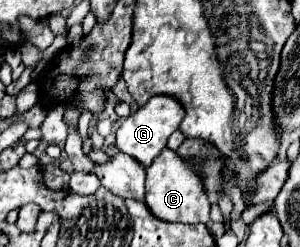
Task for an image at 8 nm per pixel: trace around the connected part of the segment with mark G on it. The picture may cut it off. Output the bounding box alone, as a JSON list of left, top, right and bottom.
[115,96,183,168]

